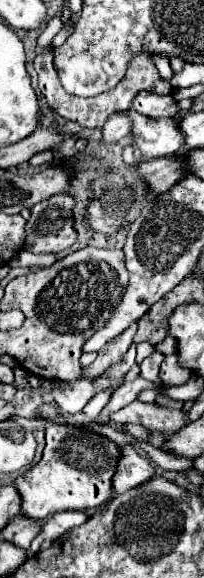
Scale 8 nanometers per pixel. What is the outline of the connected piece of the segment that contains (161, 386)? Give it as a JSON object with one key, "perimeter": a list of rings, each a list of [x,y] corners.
{"perimeter":[[[154,352],[154,354],[150,354],[144,362],[140,364],[140,376],[145,379],[150,380],[150,382],[154,382],[154,386],[156,386],[156,390],[160,390],[160,392],[164,392],[164,390],[168,390],[172,384],[164,384],[162,380],[160,380],[160,364],[162,364],[162,360],[164,360],[164,354],[160,354],[160,352]]]}

